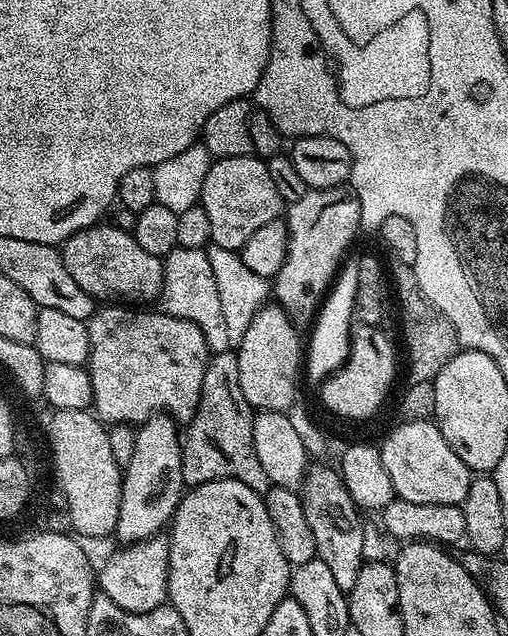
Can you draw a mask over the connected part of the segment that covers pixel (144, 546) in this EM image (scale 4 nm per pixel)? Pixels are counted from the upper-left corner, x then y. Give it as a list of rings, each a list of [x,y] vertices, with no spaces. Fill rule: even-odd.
[[[165,534],[148,536],[145,540],[134,540],[121,546],[118,552],[113,552],[105,560],[105,565],[99,568],[99,588],[115,606],[128,612],[150,612],[159,605],[166,603],[169,594],[169,537]]]

